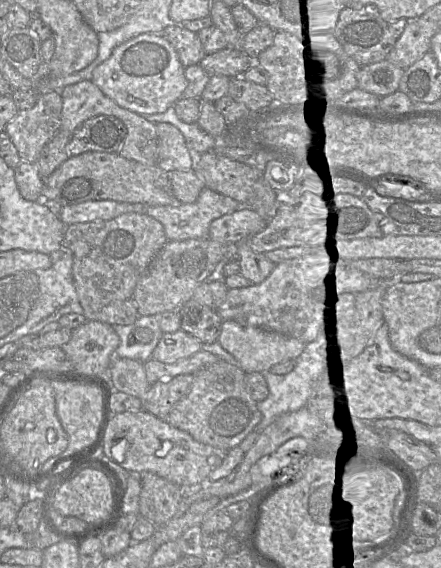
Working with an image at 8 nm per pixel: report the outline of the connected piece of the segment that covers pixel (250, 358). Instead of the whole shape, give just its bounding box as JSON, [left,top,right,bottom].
[218,320,304,373]

